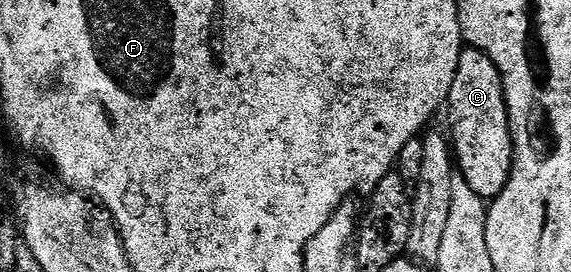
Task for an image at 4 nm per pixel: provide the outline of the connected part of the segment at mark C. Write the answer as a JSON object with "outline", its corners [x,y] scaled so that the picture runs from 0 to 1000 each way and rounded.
{"outline":[[[813,173],[800,287],[779,412],[790,423],[786,515],[807,647],[841,717],[858,743],[884,699],[902,592],[902,529],[895,518],[895,452],[881,342],[881,290],[870,243],[841,176]]]}

